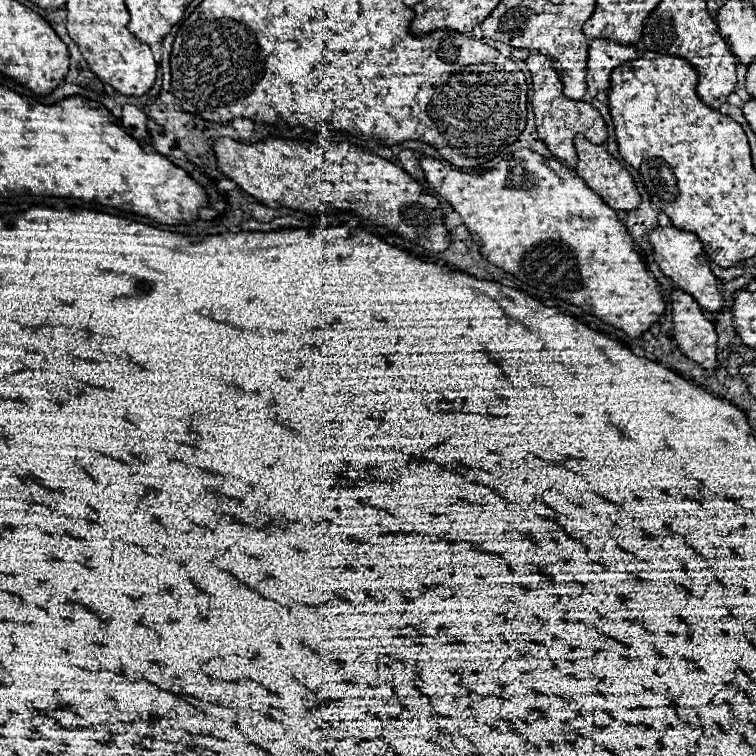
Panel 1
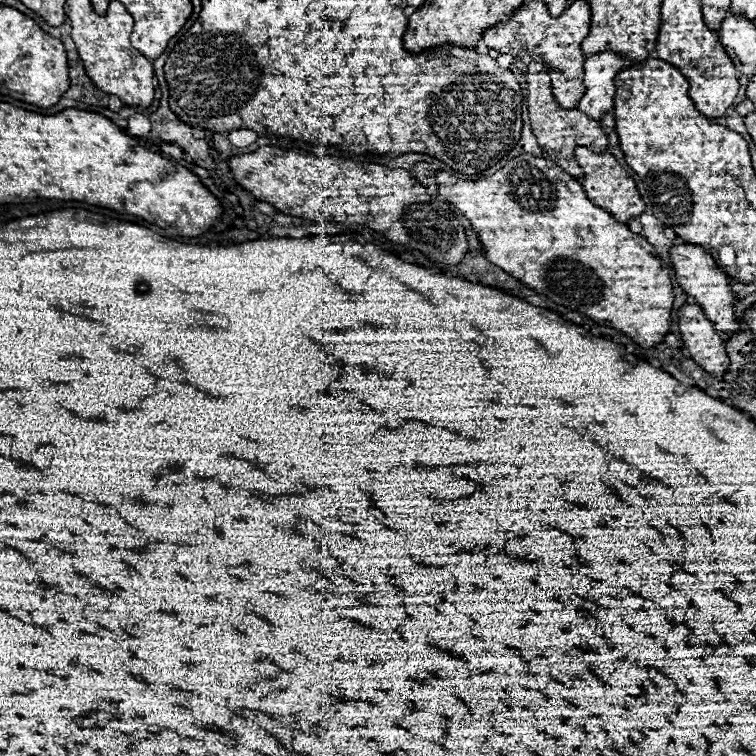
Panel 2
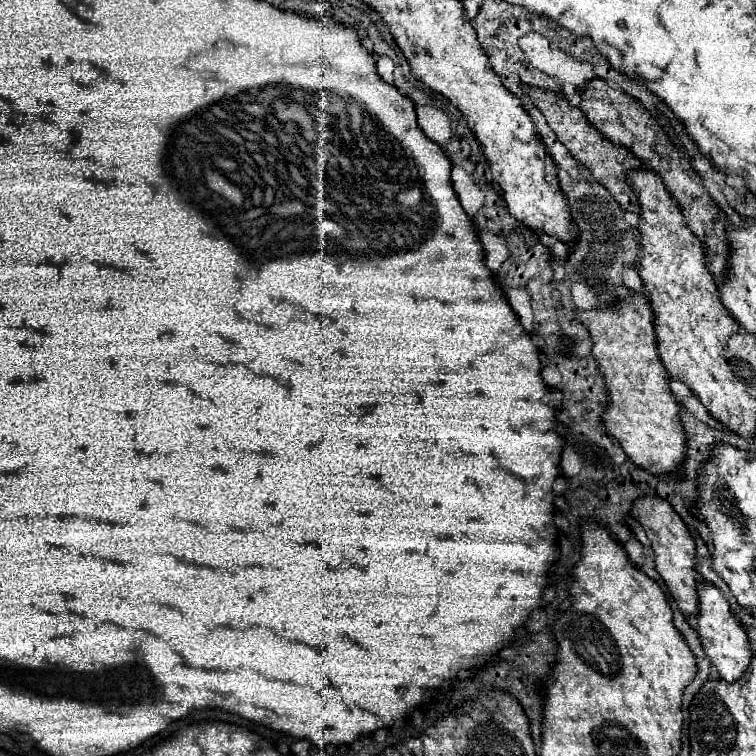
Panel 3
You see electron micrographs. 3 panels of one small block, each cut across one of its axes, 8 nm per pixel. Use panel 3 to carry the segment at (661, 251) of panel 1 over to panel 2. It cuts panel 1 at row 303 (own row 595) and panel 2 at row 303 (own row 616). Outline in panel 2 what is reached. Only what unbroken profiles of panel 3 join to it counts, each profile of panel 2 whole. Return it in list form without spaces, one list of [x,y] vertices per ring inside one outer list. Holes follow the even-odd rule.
[[[676,244],[672,248],[670,258],[672,258],[674,268],[676,268],[676,280],[678,280],[678,284],[706,312],[706,316],[716,326],[716,330],[726,332],[726,334],[740,332],[740,324],[736,322],[736,316],[734,316],[734,304],[732,304],[734,294],[730,290],[730,280],[720,270],[720,266],[714,262],[714,258],[710,254],[706,254],[702,248],[692,246],[692,244]]]

